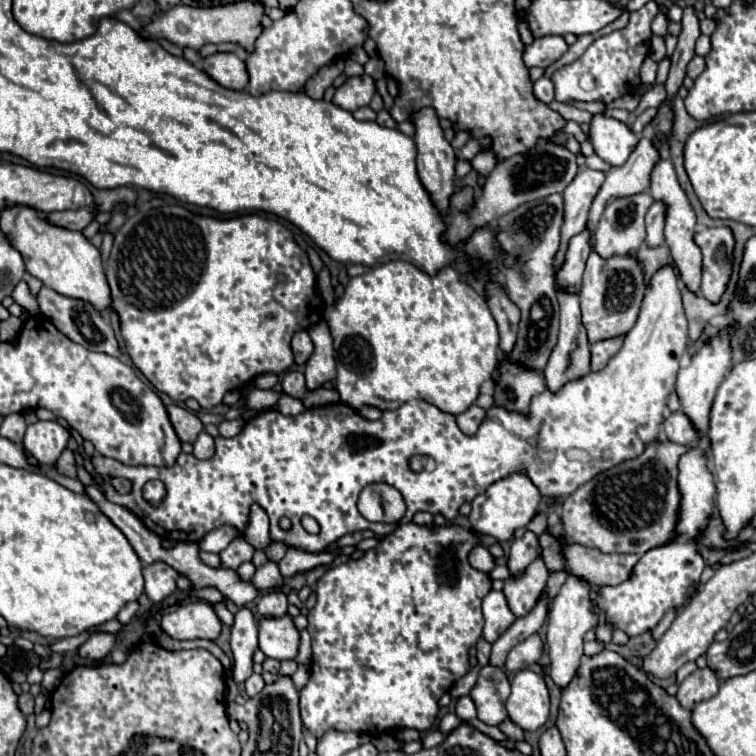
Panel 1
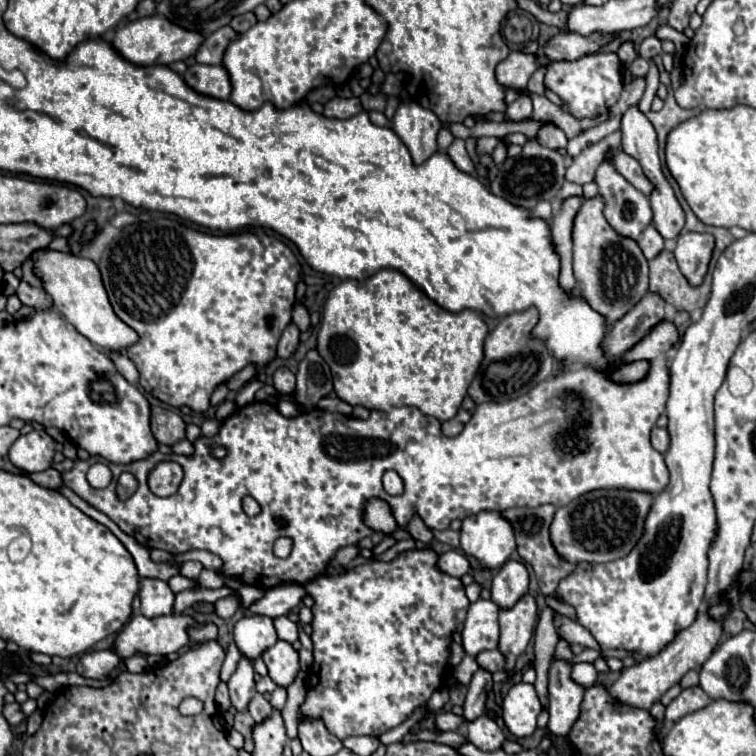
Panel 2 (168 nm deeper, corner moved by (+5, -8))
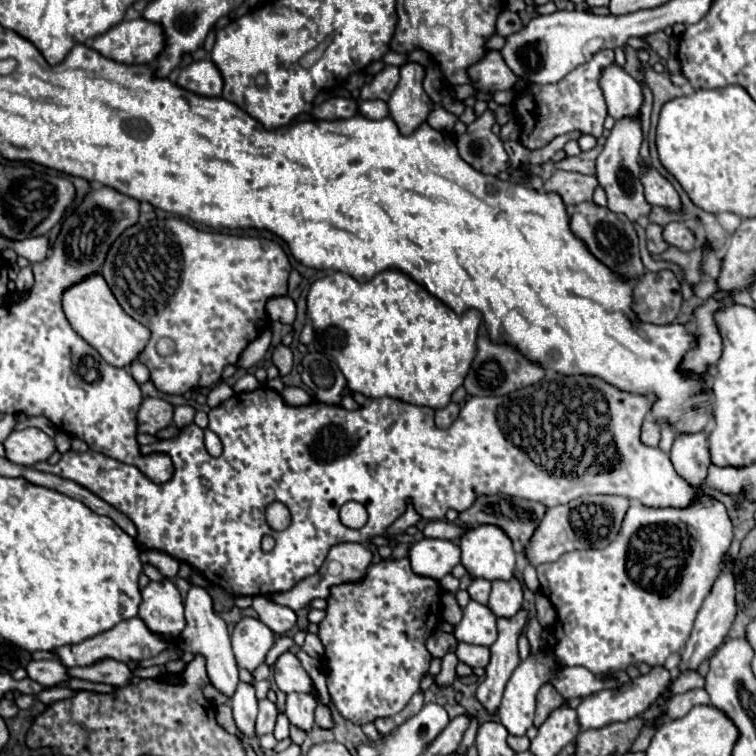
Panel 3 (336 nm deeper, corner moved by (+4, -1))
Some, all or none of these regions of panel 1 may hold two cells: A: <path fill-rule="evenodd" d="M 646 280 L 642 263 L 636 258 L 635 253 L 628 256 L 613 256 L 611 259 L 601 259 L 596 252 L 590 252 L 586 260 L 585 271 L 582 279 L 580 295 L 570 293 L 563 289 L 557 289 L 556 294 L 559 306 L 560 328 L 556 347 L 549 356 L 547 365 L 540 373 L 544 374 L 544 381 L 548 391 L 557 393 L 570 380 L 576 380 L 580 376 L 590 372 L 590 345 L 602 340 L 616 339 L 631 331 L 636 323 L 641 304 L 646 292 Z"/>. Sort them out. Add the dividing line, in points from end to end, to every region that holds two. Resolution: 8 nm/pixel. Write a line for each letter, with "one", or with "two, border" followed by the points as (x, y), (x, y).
A: two, border (578, 296), (581, 322), (587, 335), (587, 341), (590, 344)

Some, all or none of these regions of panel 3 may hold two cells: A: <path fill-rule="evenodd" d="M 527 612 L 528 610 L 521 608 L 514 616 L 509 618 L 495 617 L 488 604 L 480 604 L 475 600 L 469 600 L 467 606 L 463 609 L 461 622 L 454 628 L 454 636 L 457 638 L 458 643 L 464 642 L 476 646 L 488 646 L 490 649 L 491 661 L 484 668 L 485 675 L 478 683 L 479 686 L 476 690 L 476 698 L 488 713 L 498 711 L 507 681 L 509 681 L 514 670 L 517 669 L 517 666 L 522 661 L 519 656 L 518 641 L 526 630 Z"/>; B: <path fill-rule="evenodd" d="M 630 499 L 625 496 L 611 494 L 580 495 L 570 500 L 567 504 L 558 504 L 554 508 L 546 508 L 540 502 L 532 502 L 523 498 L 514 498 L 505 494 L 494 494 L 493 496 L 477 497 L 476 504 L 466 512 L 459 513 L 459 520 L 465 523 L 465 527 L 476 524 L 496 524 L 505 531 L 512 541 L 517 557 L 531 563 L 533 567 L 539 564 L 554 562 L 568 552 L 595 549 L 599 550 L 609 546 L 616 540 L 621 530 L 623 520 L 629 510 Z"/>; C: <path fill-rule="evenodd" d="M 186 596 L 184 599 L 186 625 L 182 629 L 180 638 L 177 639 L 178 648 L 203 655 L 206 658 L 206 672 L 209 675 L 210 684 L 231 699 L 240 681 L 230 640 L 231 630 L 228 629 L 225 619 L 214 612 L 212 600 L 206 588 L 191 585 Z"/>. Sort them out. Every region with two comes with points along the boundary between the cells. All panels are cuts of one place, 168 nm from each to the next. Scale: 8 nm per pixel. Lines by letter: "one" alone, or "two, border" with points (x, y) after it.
A: two, border (497, 617), (495, 620), (497, 635), (490, 646)
B: two, border (548, 508), (524, 549), (524, 558)
C: one

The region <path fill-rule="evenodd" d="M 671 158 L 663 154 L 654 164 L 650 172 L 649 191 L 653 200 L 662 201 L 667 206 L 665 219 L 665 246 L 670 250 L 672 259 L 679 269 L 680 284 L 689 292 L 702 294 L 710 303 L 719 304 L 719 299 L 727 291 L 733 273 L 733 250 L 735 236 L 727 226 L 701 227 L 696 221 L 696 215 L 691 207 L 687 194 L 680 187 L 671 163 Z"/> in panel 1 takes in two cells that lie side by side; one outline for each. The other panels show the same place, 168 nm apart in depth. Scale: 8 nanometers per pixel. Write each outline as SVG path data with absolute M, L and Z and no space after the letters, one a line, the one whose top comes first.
M663 154L654 164L653 171L650 172L649 191L653 200L662 201L667 206L665 219L665 246L670 250L672 259L679 269L680 284L688 288L689 292L700 294L703 259L702 251L695 243L694 236L696 235L699 224L696 221L696 215L691 207L687 194L680 187L675 174L675 169L671 163L671 158Z
M727 226L701 227L694 239L703 259L700 294L710 303L719 304L733 273L733 230Z

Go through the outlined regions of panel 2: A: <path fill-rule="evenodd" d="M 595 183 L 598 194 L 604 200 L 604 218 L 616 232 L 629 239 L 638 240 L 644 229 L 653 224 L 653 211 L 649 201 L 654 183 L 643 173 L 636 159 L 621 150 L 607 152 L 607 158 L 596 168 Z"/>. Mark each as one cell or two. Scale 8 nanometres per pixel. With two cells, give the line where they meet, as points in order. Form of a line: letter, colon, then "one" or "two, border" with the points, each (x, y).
A: two, border (607, 158), (609, 157), (615, 168), (648, 198)

